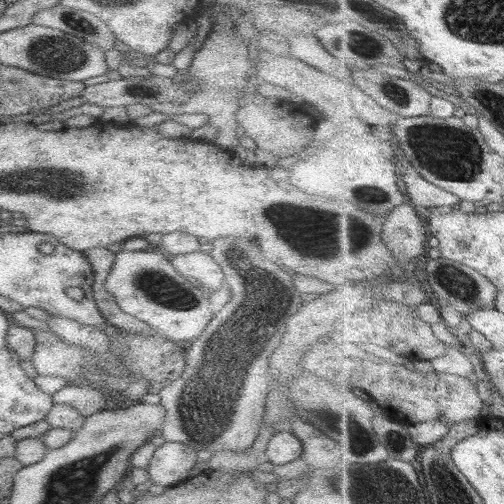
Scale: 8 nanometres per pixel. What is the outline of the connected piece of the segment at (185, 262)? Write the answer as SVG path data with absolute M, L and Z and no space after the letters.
M201 251L178 254L169 257L170 263L175 270L191 280L197 280L201 288L219 288L223 282L223 274L211 255Z

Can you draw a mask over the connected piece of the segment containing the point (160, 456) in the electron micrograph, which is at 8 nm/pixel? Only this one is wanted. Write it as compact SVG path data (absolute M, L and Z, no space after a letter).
M164 442L156 447L156 450L149 460L146 472L148 473L148 480L152 484L160 487L167 487L167 489L174 487L179 482L188 477L188 472L196 463L196 452L188 446L180 444L179 442Z

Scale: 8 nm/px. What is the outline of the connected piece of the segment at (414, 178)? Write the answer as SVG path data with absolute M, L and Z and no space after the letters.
M414 168L405 170L403 181L407 188L409 199L415 208L447 208L460 202L460 198L443 187L435 186L422 177Z

